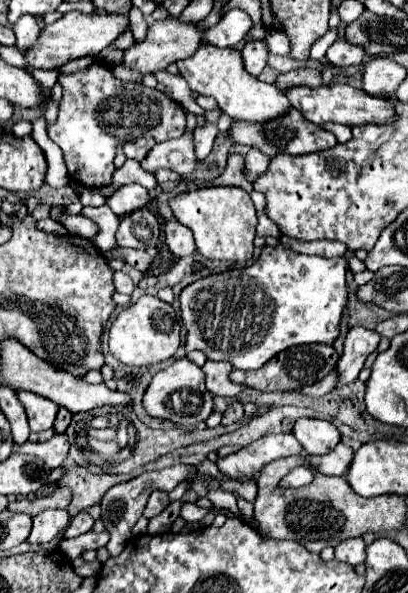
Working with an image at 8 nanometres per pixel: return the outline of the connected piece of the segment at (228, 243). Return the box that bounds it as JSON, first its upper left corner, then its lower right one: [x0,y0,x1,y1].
[169,187,257,263]

